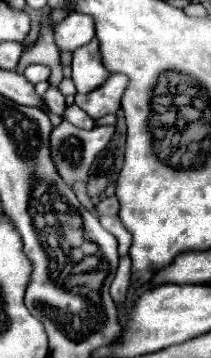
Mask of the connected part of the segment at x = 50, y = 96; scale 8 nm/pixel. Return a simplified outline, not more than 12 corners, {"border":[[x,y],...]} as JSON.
{"border":[[49,88],[43,100],[49,112],[63,118],[67,106],[57,88]]}

